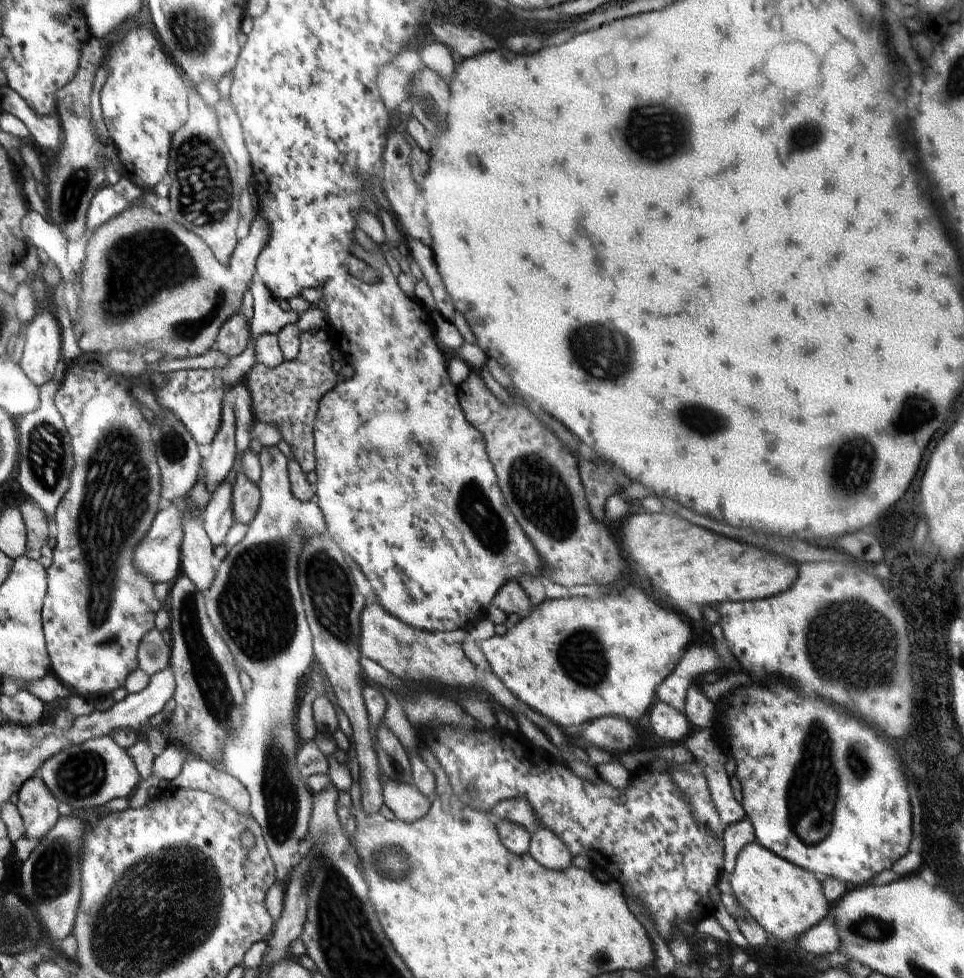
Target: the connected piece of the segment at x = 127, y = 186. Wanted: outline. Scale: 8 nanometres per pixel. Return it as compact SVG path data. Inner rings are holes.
M122 176L116 185L104 184L89 205L86 216L87 229L93 231L99 228L108 220L126 211L142 196L143 191L125 176Z

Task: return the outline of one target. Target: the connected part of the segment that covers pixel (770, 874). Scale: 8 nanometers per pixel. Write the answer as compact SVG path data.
M757 841L746 844L737 854L734 871L728 879L733 896L774 937L770 945L776 951L774 955L789 957L799 950L799 936L831 914L832 906L824 897L821 883L812 872L778 857Z

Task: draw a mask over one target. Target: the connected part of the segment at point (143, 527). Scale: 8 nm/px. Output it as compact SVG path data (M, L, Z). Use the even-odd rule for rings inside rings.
M84 353L72 364L67 364L63 380L55 397L55 406L62 416L67 434L71 439L71 450L73 451L74 467L69 477L69 488L63 496L63 500L55 511L56 526L56 546L53 549L52 565L45 570L47 574L47 594L43 601L41 611L41 622L45 635L45 646L50 658L51 672L70 691L70 694L77 695L86 700L93 700L94 697L111 695L116 689L125 686L128 676L139 669L137 653L143 637L155 627L155 612L160 611L163 603L159 602L154 595L153 586L147 577L142 576L134 569L132 556L136 546L142 538L149 532L152 522L156 517L161 494L161 473L155 456L155 447L151 440L150 424L141 414L140 403L130 394L126 387L124 376L116 374L104 355L95 353Z

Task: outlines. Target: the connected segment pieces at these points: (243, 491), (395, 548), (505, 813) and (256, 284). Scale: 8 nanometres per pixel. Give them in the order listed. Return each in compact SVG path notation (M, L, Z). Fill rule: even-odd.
M240 465L236 471L236 484L231 495L232 515L235 522L250 525L258 513L261 497L257 486L244 477Z
M354 240L351 243L351 256L362 260L371 270L381 276L381 280L373 284L365 284L357 280L352 274L340 269L334 270L329 277L329 282L321 289L324 303L326 303L326 316L328 316L328 331L332 344L342 353L346 364L354 368L354 376L350 380L338 384L325 396L320 398L318 411L313 423L313 438L315 441L315 472L318 475L317 506L324 513L324 521L327 525L328 536L347 555L350 556L374 589L377 603L387 612L402 620L413 628L424 631L454 631L470 628L479 620L486 617L486 608L491 604L494 596L500 588L509 581L517 581L520 576L531 575L542 577L545 574L544 562L535 551L534 544L528 539L512 512L508 512L508 506L504 502L502 490L498 488L496 472L490 464L486 453L486 444L482 434L476 431L464 417L458 399L458 388L451 382L444 352L438 348L439 342L430 328L430 322L423 319L423 312L417 304L416 298L409 298L402 292L396 276L391 272L383 252L379 249L375 252L364 250ZM436 516L448 520L460 536L454 536L452 540L446 538L446 530L438 524Z
M505 799L498 802L489 815L495 819L504 820L523 827L531 836L536 833L538 826L532 810L525 799Z
M257 275L251 280L249 290L254 297L254 317L250 322L251 340L254 341L263 333L280 333L287 324L295 324L299 315L294 310L282 309L271 296Z

